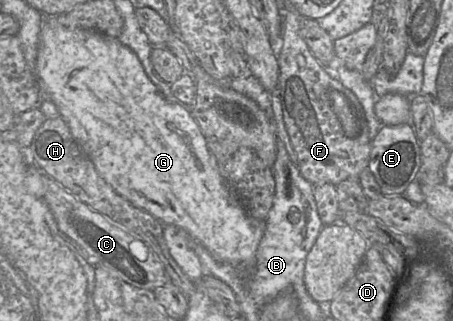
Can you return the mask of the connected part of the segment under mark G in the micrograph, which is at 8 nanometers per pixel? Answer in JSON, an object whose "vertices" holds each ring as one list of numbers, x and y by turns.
{"vertices":[[44,16,39,35,35,75,45,95,44,98,49,98,55,103,74,139,92,160,100,175,119,195,135,207,152,215,163,225,174,225,185,230,194,243,203,246,217,260,231,265,251,266,254,264,256,251,264,234,265,221,255,219,247,213,223,178,215,156,209,151,199,125,189,110,183,106,185,104,171,103,159,92,145,73,138,56,129,47,122,44,118,38,95,30,71,29,59,23,56,16]]}

